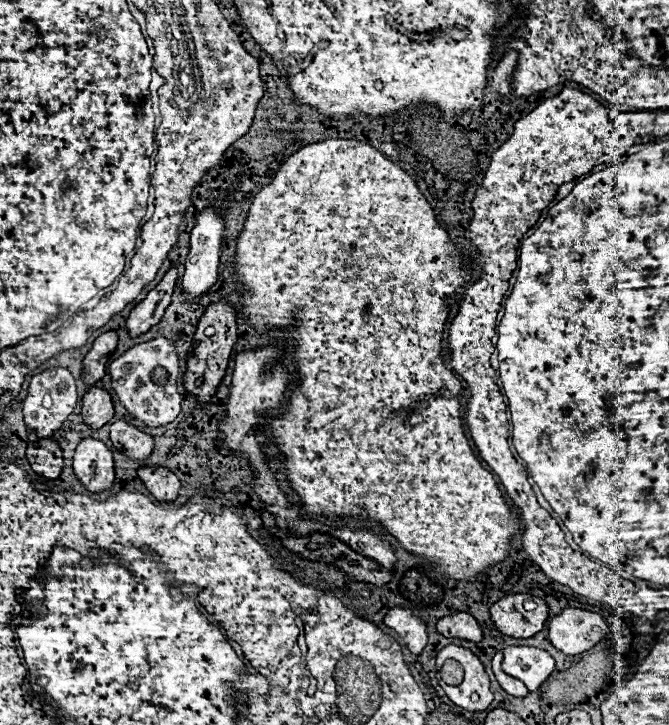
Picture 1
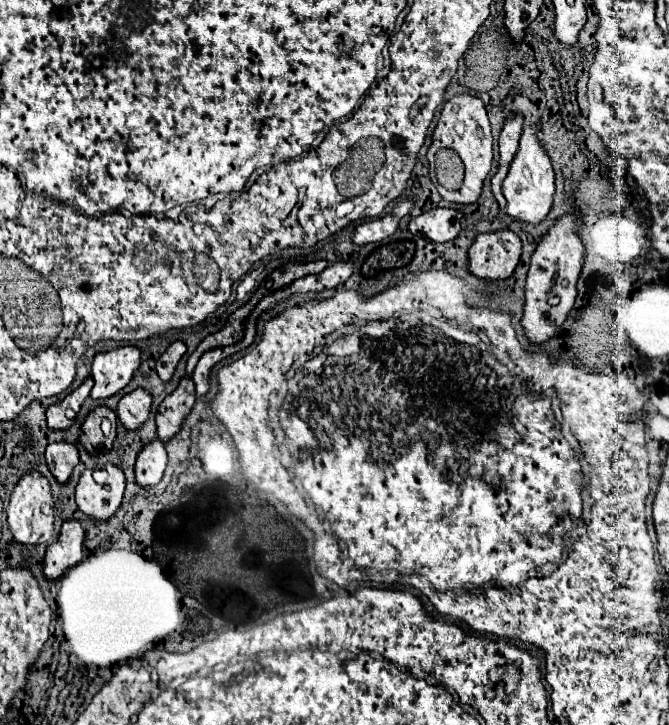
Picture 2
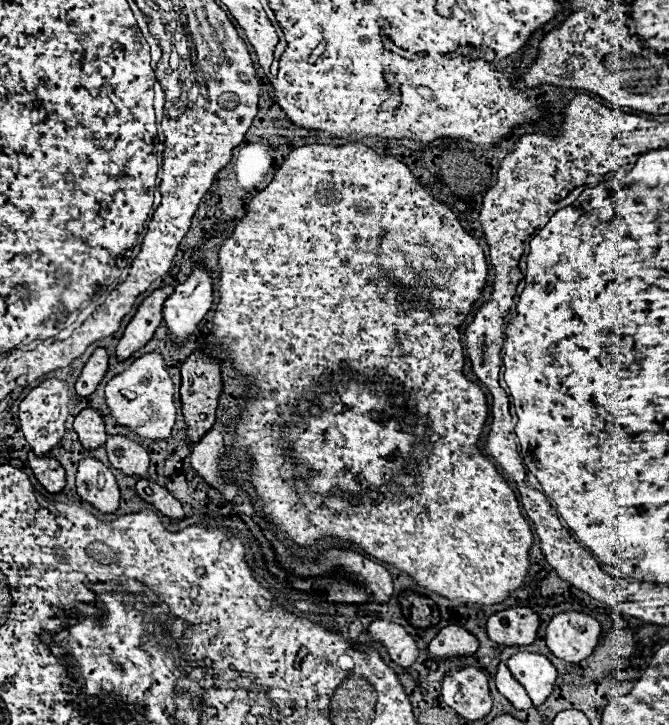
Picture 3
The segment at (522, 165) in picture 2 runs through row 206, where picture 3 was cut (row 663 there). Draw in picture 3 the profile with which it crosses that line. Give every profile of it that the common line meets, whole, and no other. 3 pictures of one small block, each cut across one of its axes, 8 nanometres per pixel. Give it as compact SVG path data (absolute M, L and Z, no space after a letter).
M518 652L510 660L506 660L512 676L526 688L534 706L544 704L550 696L556 682L556 668L542 654L534 652Z

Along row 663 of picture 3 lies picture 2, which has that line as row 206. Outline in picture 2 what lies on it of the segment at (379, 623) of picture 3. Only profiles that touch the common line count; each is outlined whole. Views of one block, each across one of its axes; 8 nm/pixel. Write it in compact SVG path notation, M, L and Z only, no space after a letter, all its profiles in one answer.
M406 198L406 200L398 202L388 216L384 216L384 218L372 218L368 222L358 224L356 230L354 230L352 240L356 244L370 244L370 242L380 242L380 240L392 236L394 230L396 230L396 226L398 226L398 220L402 216L406 216L412 210L414 204L416 204L414 198Z

